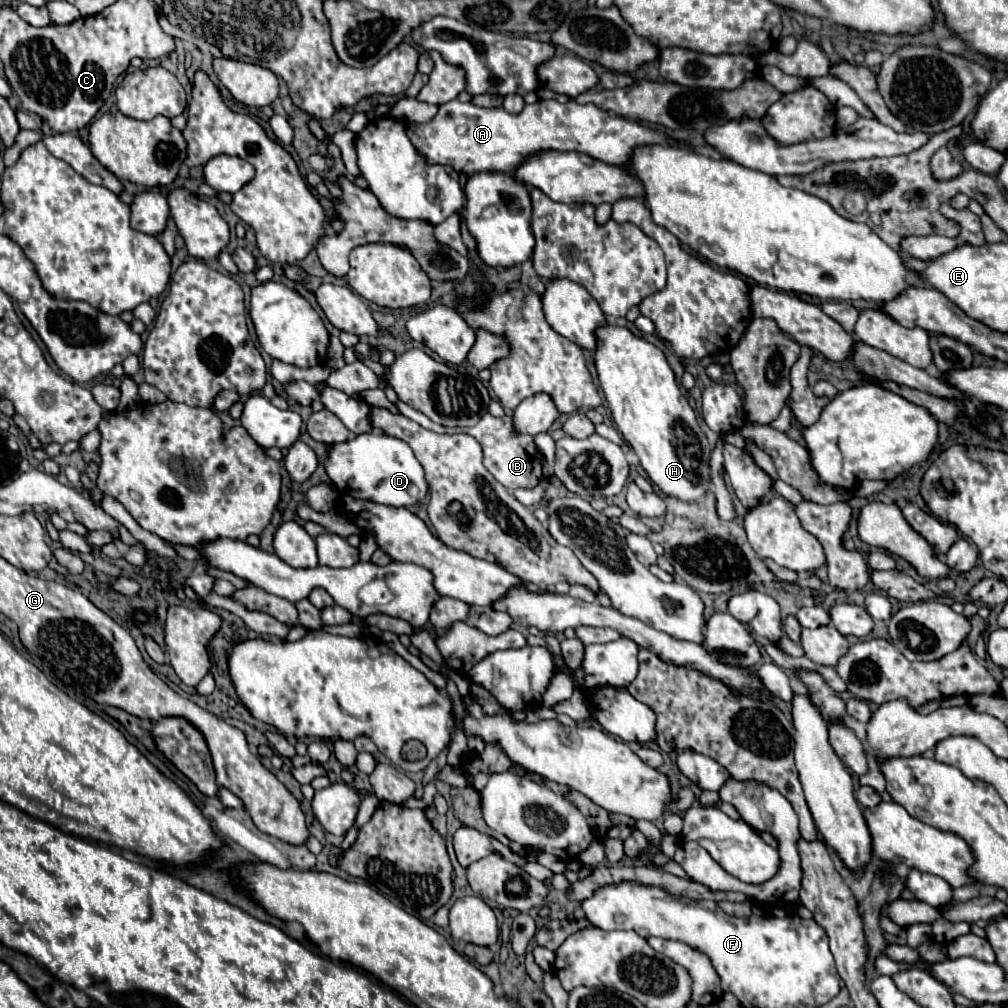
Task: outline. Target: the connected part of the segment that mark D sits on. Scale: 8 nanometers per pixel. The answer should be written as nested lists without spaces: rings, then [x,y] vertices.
[[[372,430],[354,436],[352,440],[328,446],[324,468],[338,492],[354,498],[372,500],[386,506],[412,506],[426,498],[428,484],[424,480],[422,464],[416,460],[412,448],[400,438]]]

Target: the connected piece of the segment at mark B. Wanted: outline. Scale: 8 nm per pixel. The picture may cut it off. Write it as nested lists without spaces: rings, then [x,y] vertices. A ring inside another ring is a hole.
[[[484,414],[480,418],[480,422],[472,428],[462,430],[464,434],[474,436],[482,450],[484,450],[484,466],[486,470],[502,484],[506,486],[510,492],[516,488],[534,488],[540,482],[548,482],[552,486],[562,486],[562,482],[556,476],[546,476],[544,474],[544,460],[534,444],[534,436],[528,434],[520,434],[514,428],[512,416],[502,416],[502,418],[494,418],[492,414]]]

